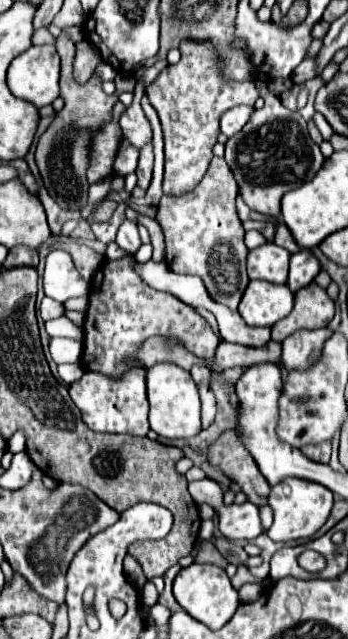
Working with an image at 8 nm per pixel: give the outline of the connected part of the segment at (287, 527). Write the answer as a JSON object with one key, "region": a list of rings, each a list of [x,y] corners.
{"region":[[[290,477],[272,487],[268,505],[274,511],[274,523],[268,529],[268,537],[272,541],[294,541],[302,537],[312,537],[326,523],[332,509],[332,491],[314,481]]]}

